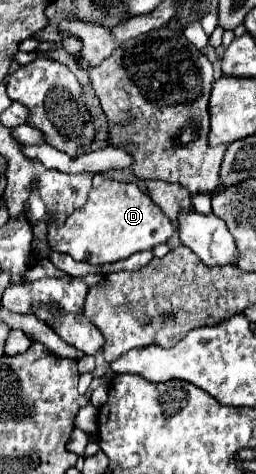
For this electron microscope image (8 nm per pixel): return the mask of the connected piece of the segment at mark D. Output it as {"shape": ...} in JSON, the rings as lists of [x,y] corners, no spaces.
{"shape":[[[103,181],[101,187],[91,189],[87,203],[75,209],[63,227],[47,223],[47,239],[53,251],[69,253],[75,261],[91,265],[105,265],[127,259],[133,253],[153,249],[159,243],[167,243],[175,227],[169,217],[145,195],[135,183]]]}

